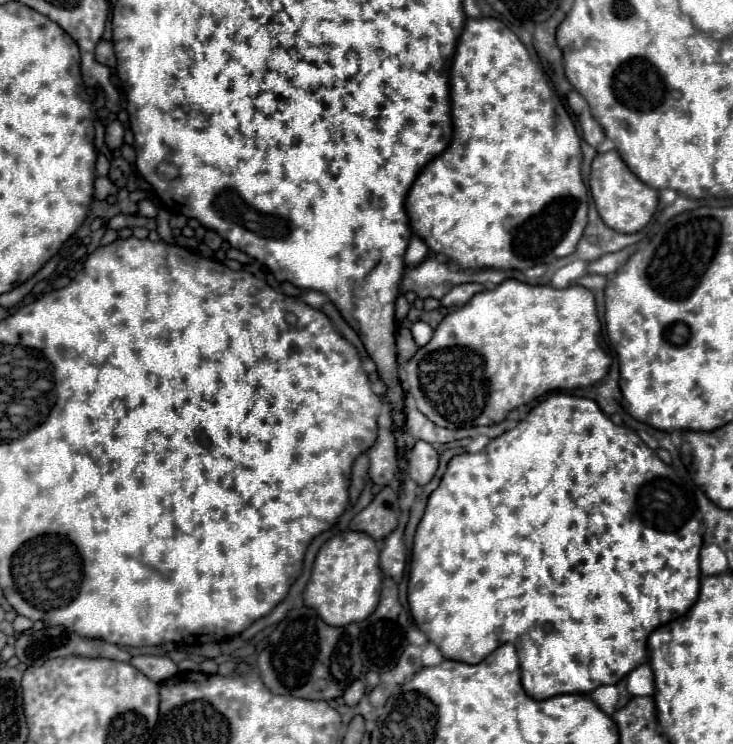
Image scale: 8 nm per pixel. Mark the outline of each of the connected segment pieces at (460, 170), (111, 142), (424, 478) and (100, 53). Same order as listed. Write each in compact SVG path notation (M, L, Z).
M479 17L479 19L467 19L463 33L457 41L455 57L449 71L449 87L451 87L451 117L453 117L453 141L451 145L435 157L427 167L421 171L421 175L415 179L409 197L407 197L407 213L411 219L411 229L427 243L429 249L435 253L447 255L451 261L465 269L483 269L483 267L495 267L495 269L525 269L533 267L537 263L551 265L559 257L567 257L575 251L583 229L587 227L587 187L581 177L581 143L579 135L575 131L575 125L565 111L561 99L557 93L549 87L543 69L531 61L529 51L525 45L517 39L517 35L499 19L493 17Z
M113 121L107 125L105 143L109 149L119 149L123 145L123 125L119 121Z
M417 441L411 455L409 455L407 475L417 485L427 485L431 481L431 477L435 475L435 471L437 471L437 461L439 461L437 451L429 443Z
M99 41L97 43L97 61L103 65L115 65L115 53L113 53L113 43L111 41Z

